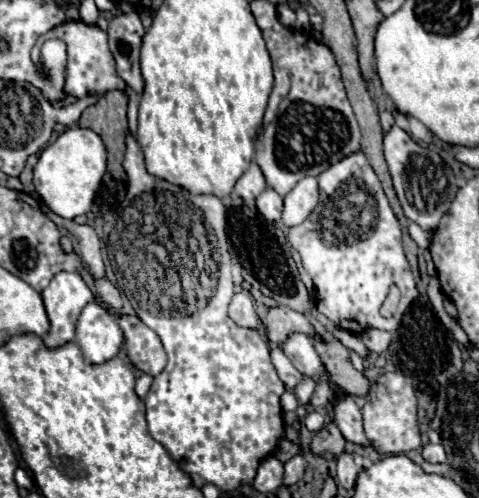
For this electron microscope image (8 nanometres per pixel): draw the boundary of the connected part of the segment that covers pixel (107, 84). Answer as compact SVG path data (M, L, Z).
M70 20L64 24L58 24L56 28L52 28L52 32L46 32L44 36L40 36L40 40L34 46L34 60L36 60L36 52L40 50L40 46L50 40L50 38L60 38L62 42L66 42L68 46L68 64L66 64L66 82L64 82L64 92L74 96L74 98L86 98L88 94L104 94L108 90L126 90L126 84L116 76L114 70L114 60L112 54L108 50L108 38L106 32L96 26L96 24L86 24L82 20Z

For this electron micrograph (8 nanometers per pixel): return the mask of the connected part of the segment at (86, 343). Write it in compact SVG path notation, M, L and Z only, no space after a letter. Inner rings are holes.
M90 302L76 324L76 344L88 364L102 364L114 358L122 346L124 334L118 320L100 304Z

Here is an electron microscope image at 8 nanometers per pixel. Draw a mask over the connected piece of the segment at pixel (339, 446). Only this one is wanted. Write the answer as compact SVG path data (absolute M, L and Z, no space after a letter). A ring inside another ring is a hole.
M328 424L318 434L314 434L314 438L310 442L310 452L314 456L328 456L328 454L340 456L344 452L344 444L346 444L346 440L344 440L342 432L338 430L338 426Z

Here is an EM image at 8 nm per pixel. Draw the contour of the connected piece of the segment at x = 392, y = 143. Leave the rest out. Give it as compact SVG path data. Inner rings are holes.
M392 126L392 130L388 134L384 134L384 156L386 156L386 164L388 164L388 170L392 176L396 196L404 210L404 216L408 220L420 224L422 230L432 234L438 228L440 218L448 212L448 208L456 196L456 190L458 190L456 178L454 178L450 166L436 152L414 142L398 126Z

